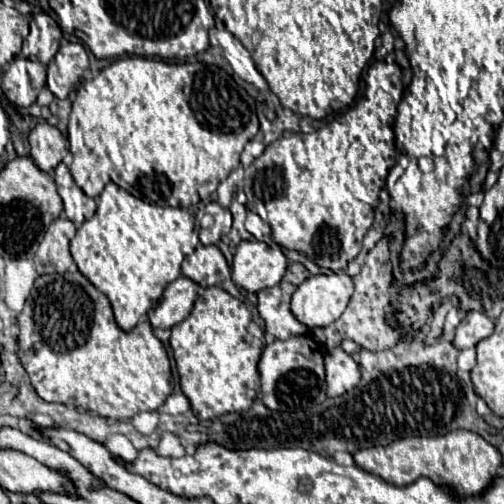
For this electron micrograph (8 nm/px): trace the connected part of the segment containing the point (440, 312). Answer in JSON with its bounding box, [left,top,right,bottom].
[424,296,458,344]

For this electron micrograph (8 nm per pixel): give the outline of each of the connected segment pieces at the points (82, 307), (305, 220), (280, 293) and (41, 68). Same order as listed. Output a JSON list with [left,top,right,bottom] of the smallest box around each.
[[17,271,173,419],[257,61,403,271],[257,263,309,339],[25,59,46,97]]

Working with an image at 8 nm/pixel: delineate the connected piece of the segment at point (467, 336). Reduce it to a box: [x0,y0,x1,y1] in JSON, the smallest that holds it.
[453,311,493,349]

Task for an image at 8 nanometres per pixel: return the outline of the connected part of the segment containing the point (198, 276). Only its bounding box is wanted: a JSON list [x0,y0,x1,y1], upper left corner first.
[181,245,255,314]

